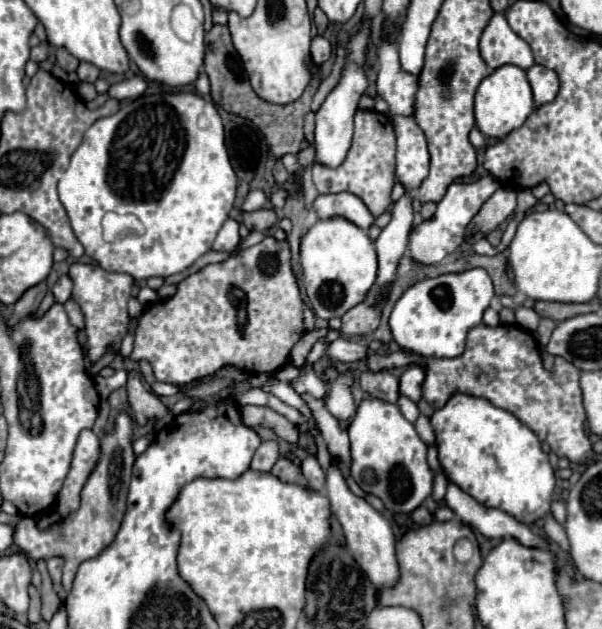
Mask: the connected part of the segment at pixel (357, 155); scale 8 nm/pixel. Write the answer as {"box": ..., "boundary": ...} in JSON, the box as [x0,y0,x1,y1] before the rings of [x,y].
{"box":[313,111,395,217],"boundary":[[[357,111],[355,115],[355,135],[347,159],[337,169],[329,169],[323,165],[313,165],[313,183],[319,193],[353,193],[357,195],[373,217],[383,215],[389,205],[389,193],[395,179],[395,133],[391,119],[387,115],[375,111]]]}

